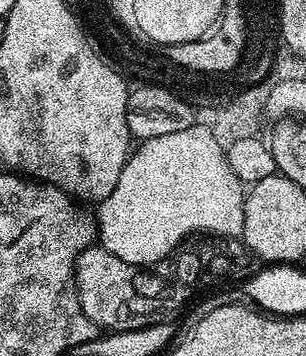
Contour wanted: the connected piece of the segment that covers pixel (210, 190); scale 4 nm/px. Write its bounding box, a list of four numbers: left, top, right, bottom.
[97,129,245,267]

